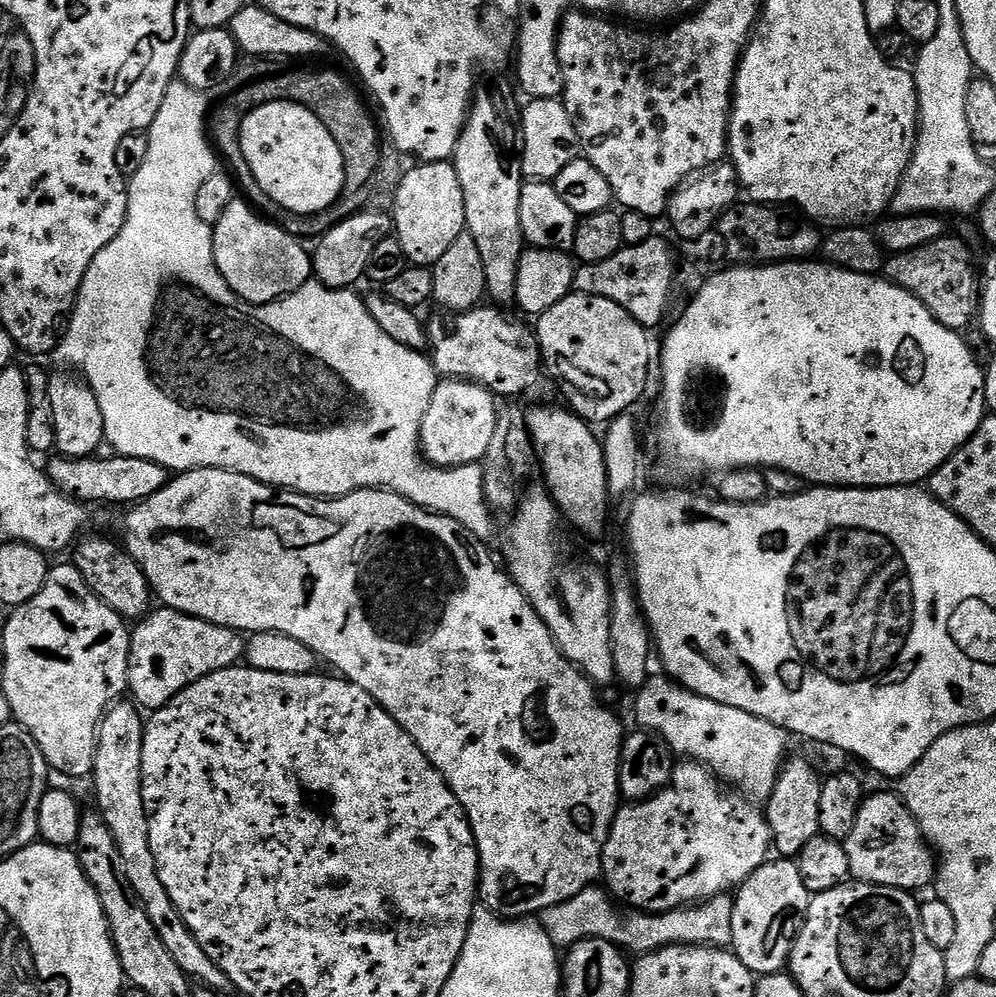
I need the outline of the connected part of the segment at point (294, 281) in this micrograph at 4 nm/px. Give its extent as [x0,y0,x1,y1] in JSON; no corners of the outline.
[212,198,314,305]

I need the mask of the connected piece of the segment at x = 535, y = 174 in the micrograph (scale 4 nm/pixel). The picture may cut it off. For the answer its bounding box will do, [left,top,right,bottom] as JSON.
[518,99,581,182]

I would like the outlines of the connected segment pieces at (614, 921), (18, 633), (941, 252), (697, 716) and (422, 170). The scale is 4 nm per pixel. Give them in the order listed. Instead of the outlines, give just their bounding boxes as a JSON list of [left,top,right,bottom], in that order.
[[539,887,734,954],[2,562,132,777],[882,234,978,330],[635,675,790,801],[390,160,466,266]]

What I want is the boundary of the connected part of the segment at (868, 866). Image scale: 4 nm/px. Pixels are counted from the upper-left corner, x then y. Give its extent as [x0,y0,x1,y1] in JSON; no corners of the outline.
[842,791,937,893]

